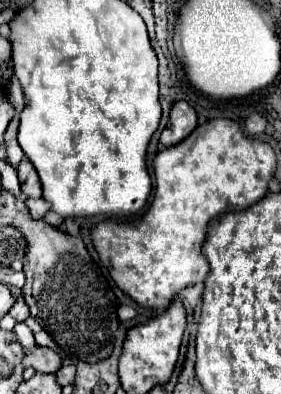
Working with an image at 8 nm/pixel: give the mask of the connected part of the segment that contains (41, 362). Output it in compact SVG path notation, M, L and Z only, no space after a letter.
M34 346L28 352L24 364L32 366L36 372L50 372L50 374L54 374L62 366L62 358L54 350L50 350L50 348Z

